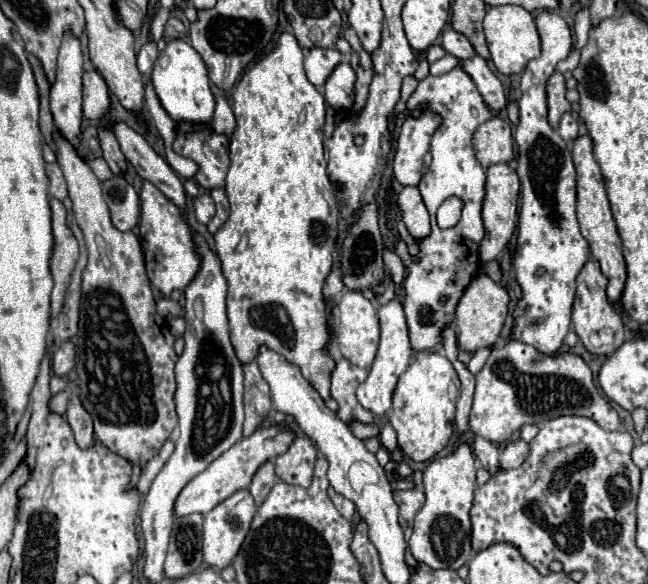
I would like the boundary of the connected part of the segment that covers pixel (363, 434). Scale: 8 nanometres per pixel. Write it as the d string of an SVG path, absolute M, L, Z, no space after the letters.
M349 424L351 432L355 432L357 438L369 438L369 436L379 436L379 428L373 424L373 426L365 426L365 424Z

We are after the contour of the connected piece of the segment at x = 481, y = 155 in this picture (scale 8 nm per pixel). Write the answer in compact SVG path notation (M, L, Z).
M501 118L487 120L475 130L473 146L483 168L499 162L509 162L513 158L513 132L509 122Z

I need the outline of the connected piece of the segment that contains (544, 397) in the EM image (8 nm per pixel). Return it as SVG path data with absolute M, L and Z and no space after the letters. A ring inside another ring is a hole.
M507 342L491 350L487 364L475 378L475 396L469 416L471 432L489 442L511 440L525 424L545 424L557 416L587 416L603 430L619 430L621 420L613 406L601 396L593 382L593 374L581 356L561 354L543 356L529 344Z

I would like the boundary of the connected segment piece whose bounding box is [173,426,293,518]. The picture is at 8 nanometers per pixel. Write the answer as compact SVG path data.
M269 426L269 428L255 430L251 436L233 444L227 452L223 452L219 458L215 458L201 474L197 474L181 490L181 494L177 496L175 506L173 506L175 518L185 518L189 514L203 514L205 516L217 504L227 500L231 494L235 494L241 488L247 488L247 484L251 484L251 476L255 474L255 468L259 468L259 464L263 464L263 460L273 460L279 454L283 454L289 448L291 440L293 440L293 434L287 428Z

